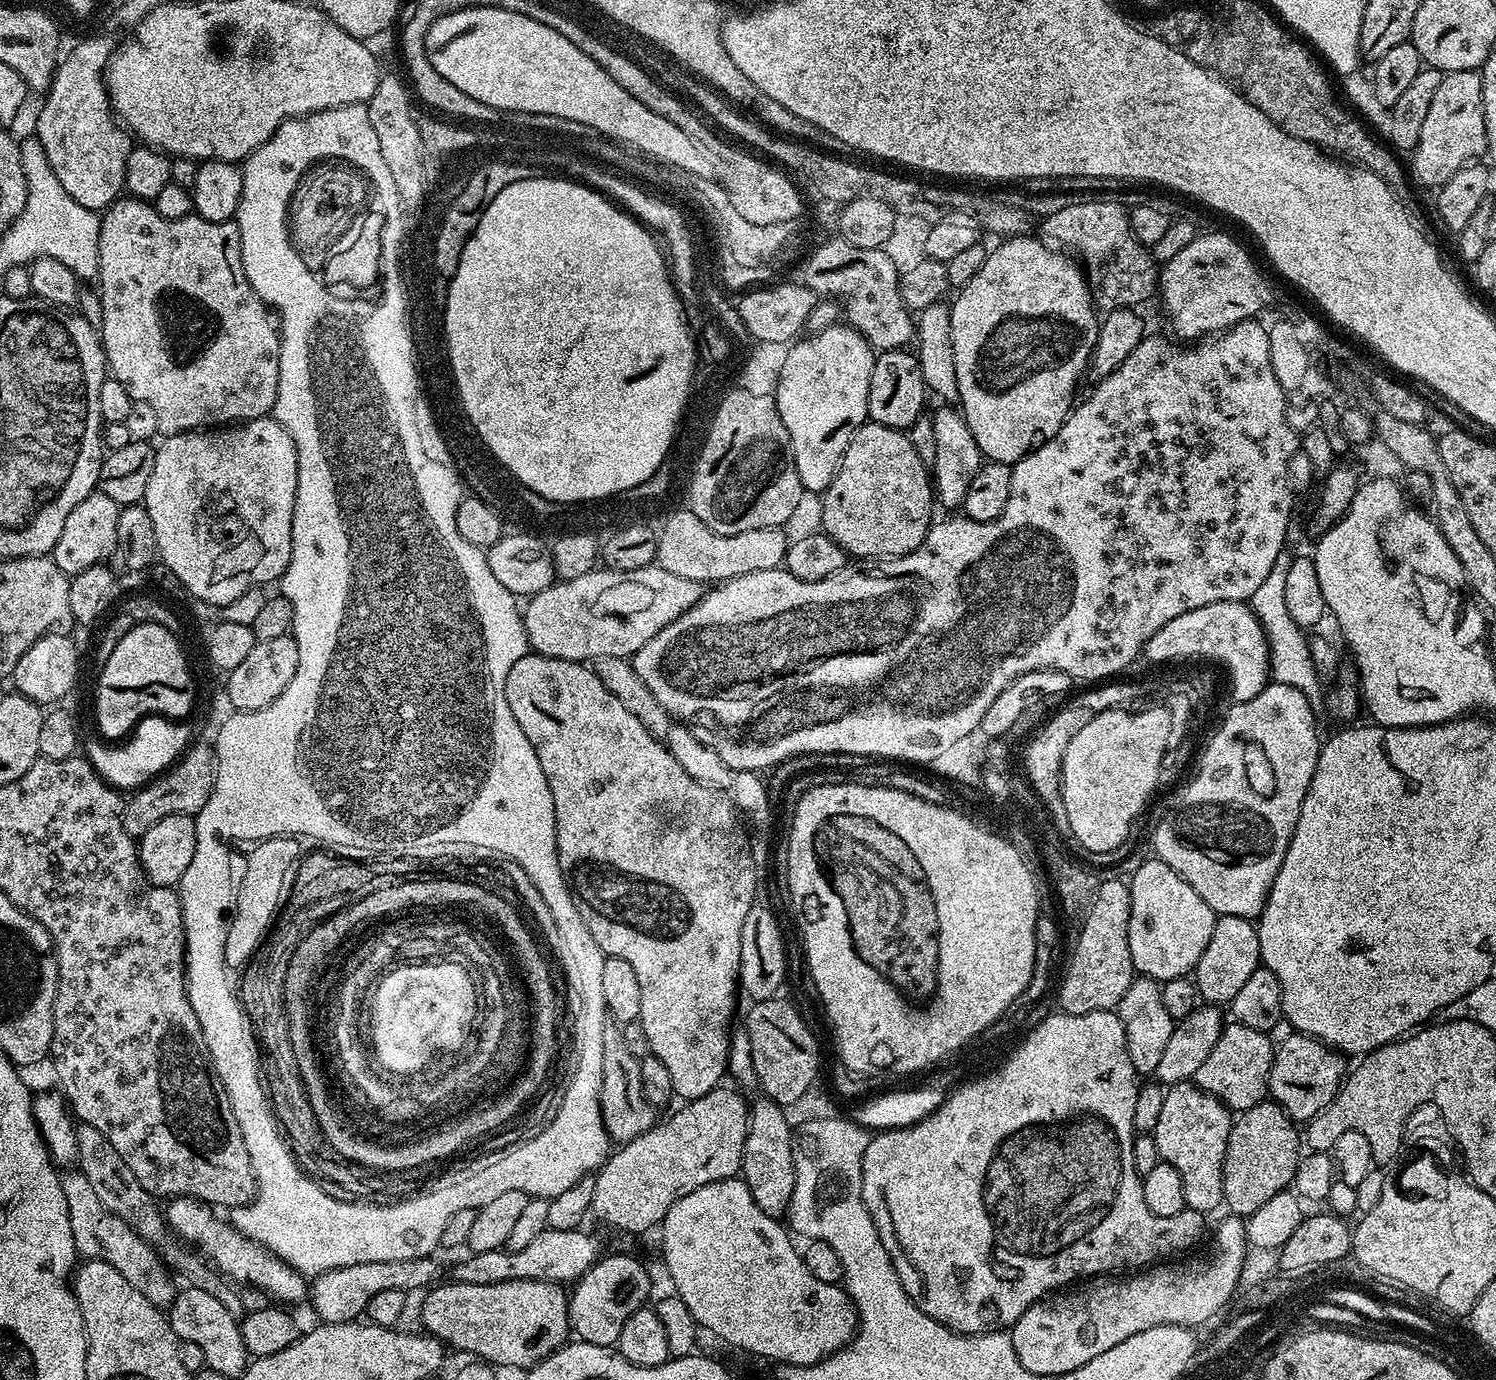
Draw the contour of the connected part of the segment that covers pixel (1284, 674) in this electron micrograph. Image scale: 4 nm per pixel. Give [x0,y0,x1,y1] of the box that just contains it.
[1248,549,1326,716]

